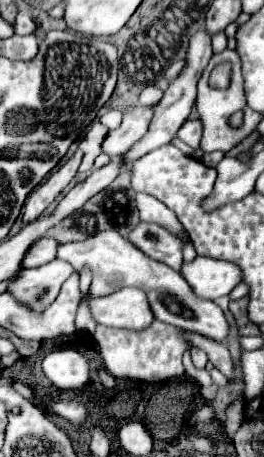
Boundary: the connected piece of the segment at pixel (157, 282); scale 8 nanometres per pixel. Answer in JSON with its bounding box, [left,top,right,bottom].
[57,231,229,341]

